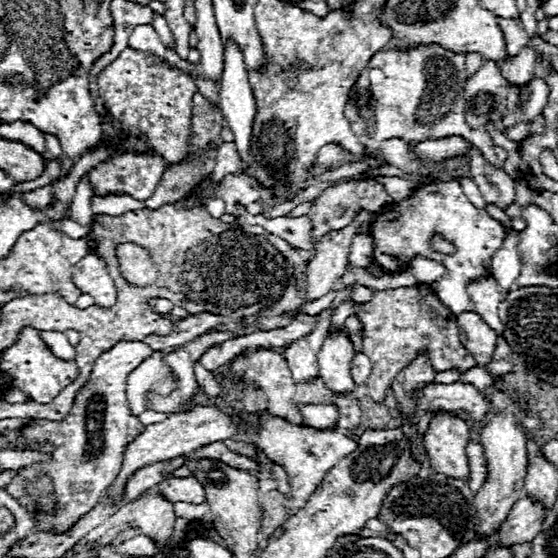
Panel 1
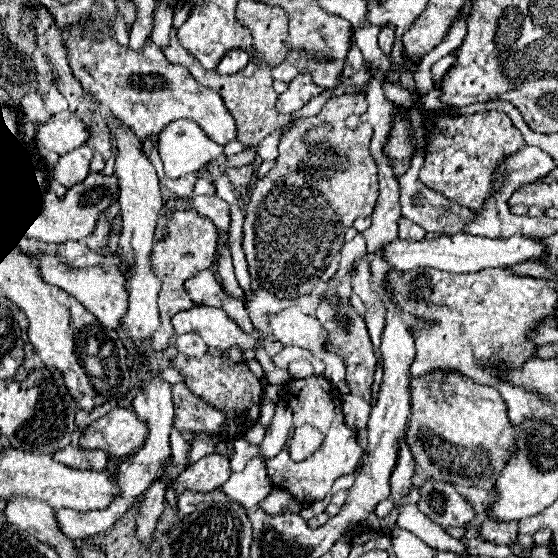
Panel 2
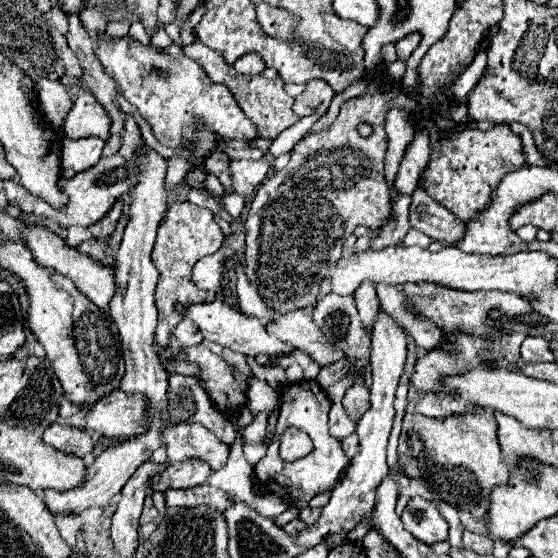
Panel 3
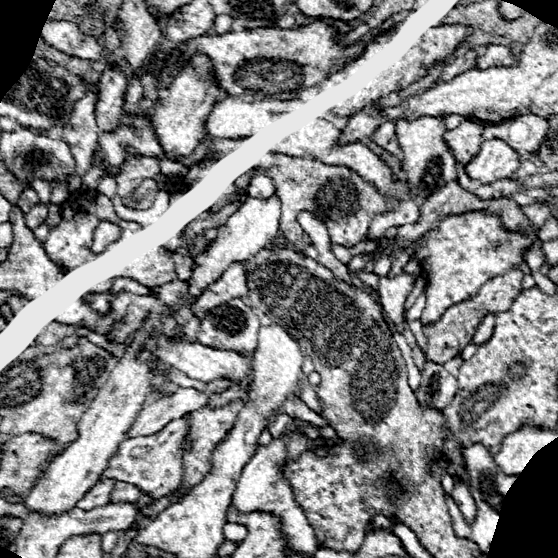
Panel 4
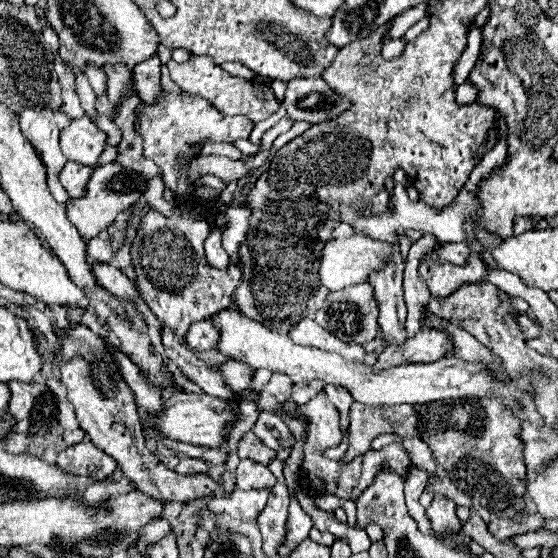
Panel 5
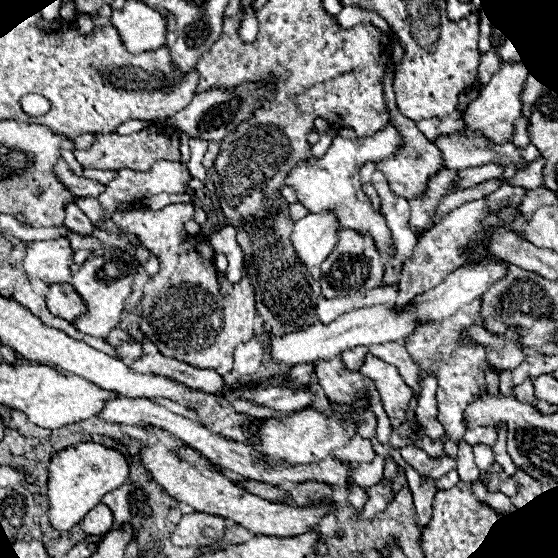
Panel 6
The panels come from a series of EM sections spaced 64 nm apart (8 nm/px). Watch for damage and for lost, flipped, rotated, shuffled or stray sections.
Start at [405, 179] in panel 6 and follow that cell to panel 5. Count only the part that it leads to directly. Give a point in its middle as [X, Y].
[442, 280]

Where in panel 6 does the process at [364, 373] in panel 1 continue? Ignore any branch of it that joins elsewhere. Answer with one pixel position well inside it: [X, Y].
[249, 356]

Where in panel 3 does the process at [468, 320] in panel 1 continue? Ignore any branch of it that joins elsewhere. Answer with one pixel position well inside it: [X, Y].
[193, 472]

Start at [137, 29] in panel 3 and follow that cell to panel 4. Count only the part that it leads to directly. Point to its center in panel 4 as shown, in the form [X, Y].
[551, 229]

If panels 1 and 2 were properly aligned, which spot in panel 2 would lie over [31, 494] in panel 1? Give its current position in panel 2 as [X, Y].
[90, 12]

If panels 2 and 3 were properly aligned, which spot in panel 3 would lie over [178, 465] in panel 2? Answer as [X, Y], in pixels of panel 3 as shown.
[162, 456]

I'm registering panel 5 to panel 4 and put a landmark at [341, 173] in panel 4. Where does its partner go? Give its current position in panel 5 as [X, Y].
[144, 267]

